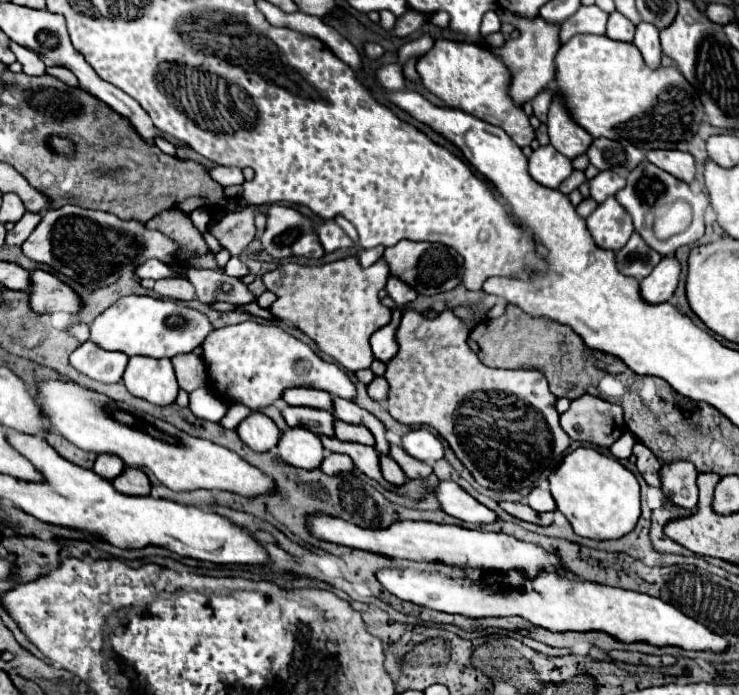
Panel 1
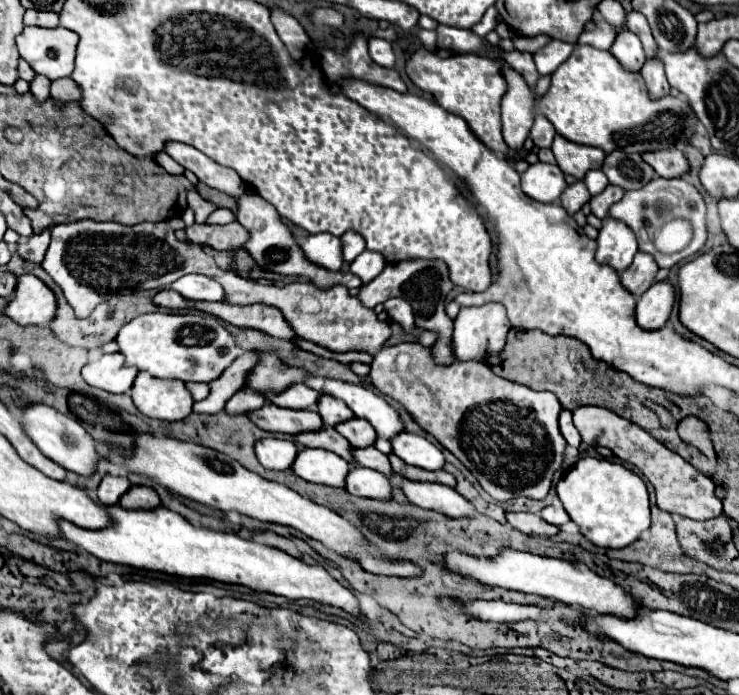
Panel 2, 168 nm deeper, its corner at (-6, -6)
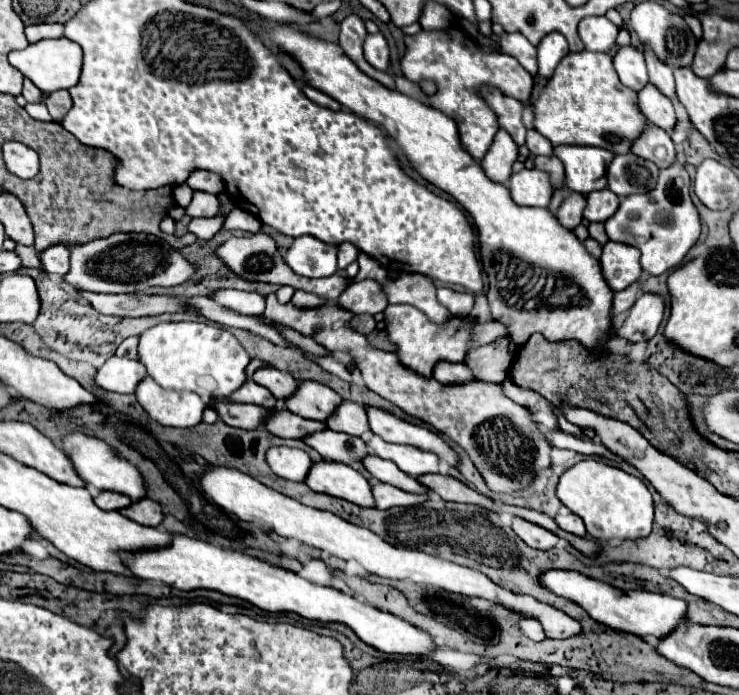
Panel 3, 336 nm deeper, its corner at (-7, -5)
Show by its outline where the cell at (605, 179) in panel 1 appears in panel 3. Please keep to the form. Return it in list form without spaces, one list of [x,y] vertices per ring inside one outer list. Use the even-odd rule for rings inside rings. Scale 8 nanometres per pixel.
[[[608,188],[600,192],[592,192],[586,198],[584,218],[588,222],[606,222],[618,210],[618,204],[620,200]]]

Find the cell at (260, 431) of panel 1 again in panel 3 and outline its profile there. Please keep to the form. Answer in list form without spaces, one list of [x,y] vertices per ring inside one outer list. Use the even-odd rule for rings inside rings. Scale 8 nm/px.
[[[288,446],[270,448],[266,460],[276,476],[292,482],[304,482],[308,476],[308,468],[312,468],[312,460],[304,450]]]

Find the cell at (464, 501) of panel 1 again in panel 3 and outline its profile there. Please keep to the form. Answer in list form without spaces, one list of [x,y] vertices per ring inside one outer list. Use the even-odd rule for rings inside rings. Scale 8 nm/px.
[[[368,454],[360,460],[360,466],[366,468],[376,480],[380,482],[388,482],[404,492],[428,492],[428,488],[420,486],[418,480],[414,480],[412,476],[406,476],[404,472],[400,472],[400,468],[396,468],[396,464],[392,464],[390,460],[380,460],[374,454]]]

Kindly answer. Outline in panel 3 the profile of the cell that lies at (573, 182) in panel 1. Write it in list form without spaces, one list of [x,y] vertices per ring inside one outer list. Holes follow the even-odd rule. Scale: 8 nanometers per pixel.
[[[570,192],[562,206],[558,208],[556,212],[556,218],[558,222],[568,228],[568,230],[574,230],[580,222],[582,222],[582,212],[584,212],[584,206],[586,206],[586,198],[582,194],[576,194],[576,192]]]

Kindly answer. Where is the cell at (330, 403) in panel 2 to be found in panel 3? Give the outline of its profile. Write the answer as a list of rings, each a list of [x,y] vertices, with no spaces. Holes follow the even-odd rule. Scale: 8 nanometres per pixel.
[[[302,380],[296,392],[284,400],[284,406],[302,418],[324,422],[336,410],[340,400],[340,394],[332,388],[314,380]]]

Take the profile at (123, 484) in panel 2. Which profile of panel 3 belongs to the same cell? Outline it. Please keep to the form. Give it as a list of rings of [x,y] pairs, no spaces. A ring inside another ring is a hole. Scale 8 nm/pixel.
[[[100,492],[94,498],[94,502],[100,510],[122,510],[122,508],[128,508],[128,504],[132,504],[128,496],[116,494],[116,492]]]

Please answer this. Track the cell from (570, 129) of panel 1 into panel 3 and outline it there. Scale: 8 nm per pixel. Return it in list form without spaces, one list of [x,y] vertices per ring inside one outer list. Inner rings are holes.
[[[558,146],[554,154],[562,160],[566,170],[566,186],[578,194],[590,194],[606,188],[606,170],[614,152],[594,146]]]

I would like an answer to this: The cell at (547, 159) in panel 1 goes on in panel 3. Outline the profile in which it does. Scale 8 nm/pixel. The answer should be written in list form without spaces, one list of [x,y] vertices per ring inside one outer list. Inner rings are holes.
[[[524,168],[518,174],[512,174],[508,180],[508,190],[518,206],[546,208],[552,198],[552,184],[548,180],[548,174],[536,168]]]

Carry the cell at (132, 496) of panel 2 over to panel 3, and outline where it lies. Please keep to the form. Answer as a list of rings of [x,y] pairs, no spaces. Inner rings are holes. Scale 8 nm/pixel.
[[[142,498],[136,504],[120,510],[122,516],[142,524],[142,526],[160,526],[164,520],[164,512],[162,506],[158,502],[152,502],[150,498]]]

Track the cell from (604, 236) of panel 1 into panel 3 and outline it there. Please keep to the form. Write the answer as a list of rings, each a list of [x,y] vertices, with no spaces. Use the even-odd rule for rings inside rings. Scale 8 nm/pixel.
[[[608,242],[602,248],[600,268],[604,274],[604,280],[608,282],[612,292],[620,292],[628,288],[628,284],[642,278],[640,268],[640,250],[616,242]]]

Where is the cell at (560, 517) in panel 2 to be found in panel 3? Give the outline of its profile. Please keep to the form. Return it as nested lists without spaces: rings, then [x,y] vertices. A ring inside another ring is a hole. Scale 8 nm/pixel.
[[[562,510],[558,516],[556,516],[556,522],[562,530],[570,532],[570,534],[576,534],[576,536],[584,536],[586,534],[586,528],[584,528],[584,522],[580,516],[572,514],[570,510]]]

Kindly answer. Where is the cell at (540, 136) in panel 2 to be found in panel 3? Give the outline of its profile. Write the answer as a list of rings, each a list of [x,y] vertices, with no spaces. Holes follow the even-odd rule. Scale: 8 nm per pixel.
[[[528,130],[528,134],[526,134],[526,146],[528,146],[528,150],[530,150],[530,154],[552,154],[552,144],[544,138],[544,136],[540,136],[536,130]]]

